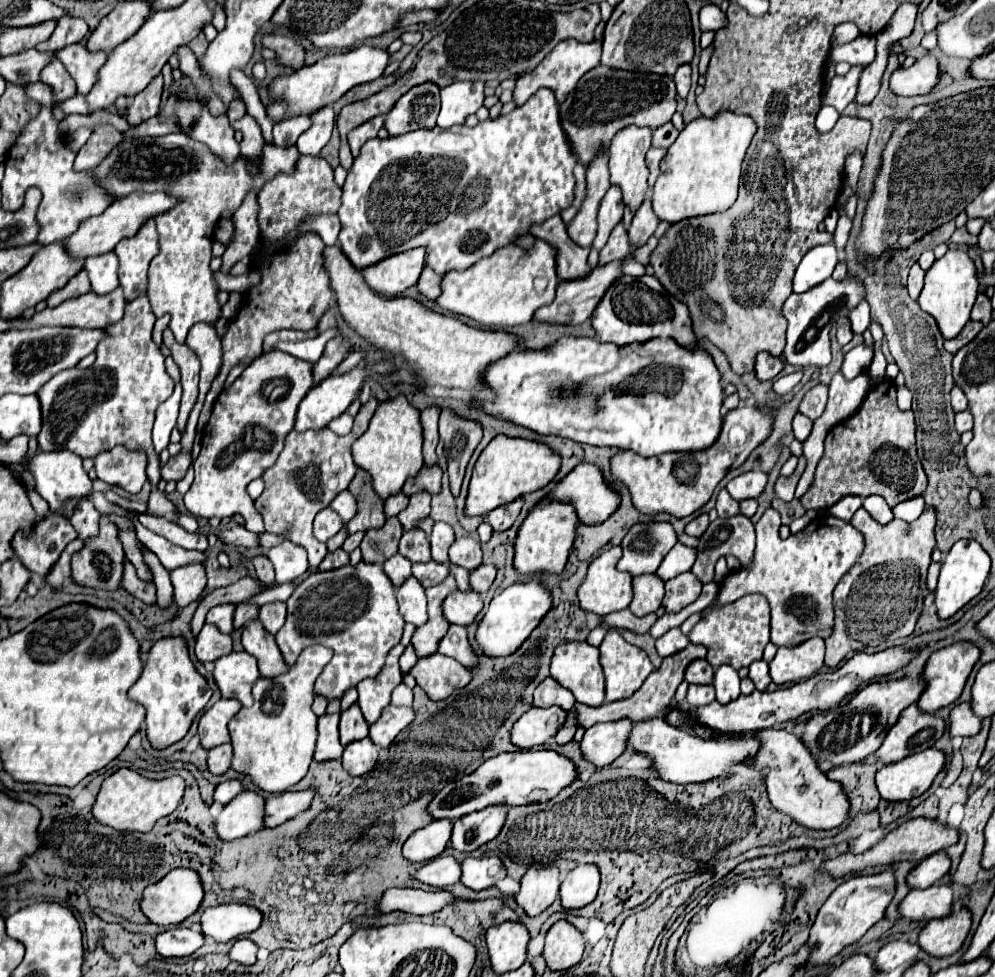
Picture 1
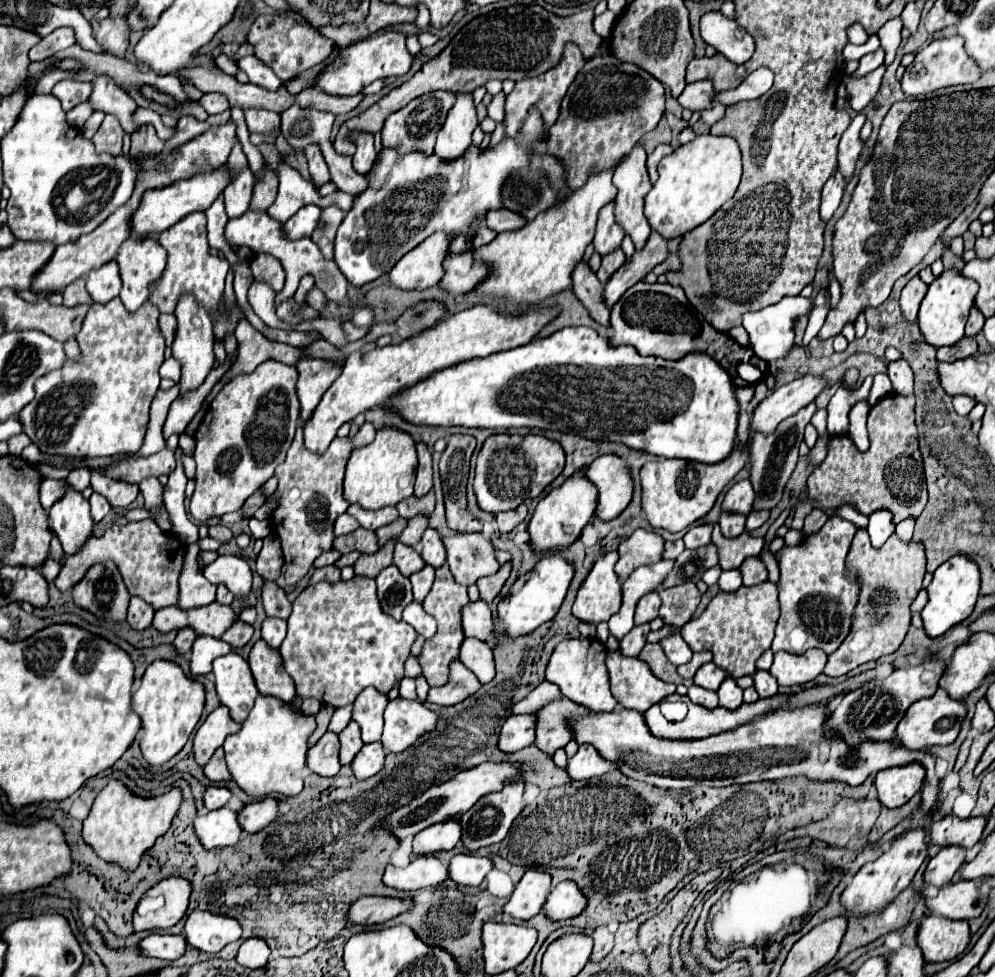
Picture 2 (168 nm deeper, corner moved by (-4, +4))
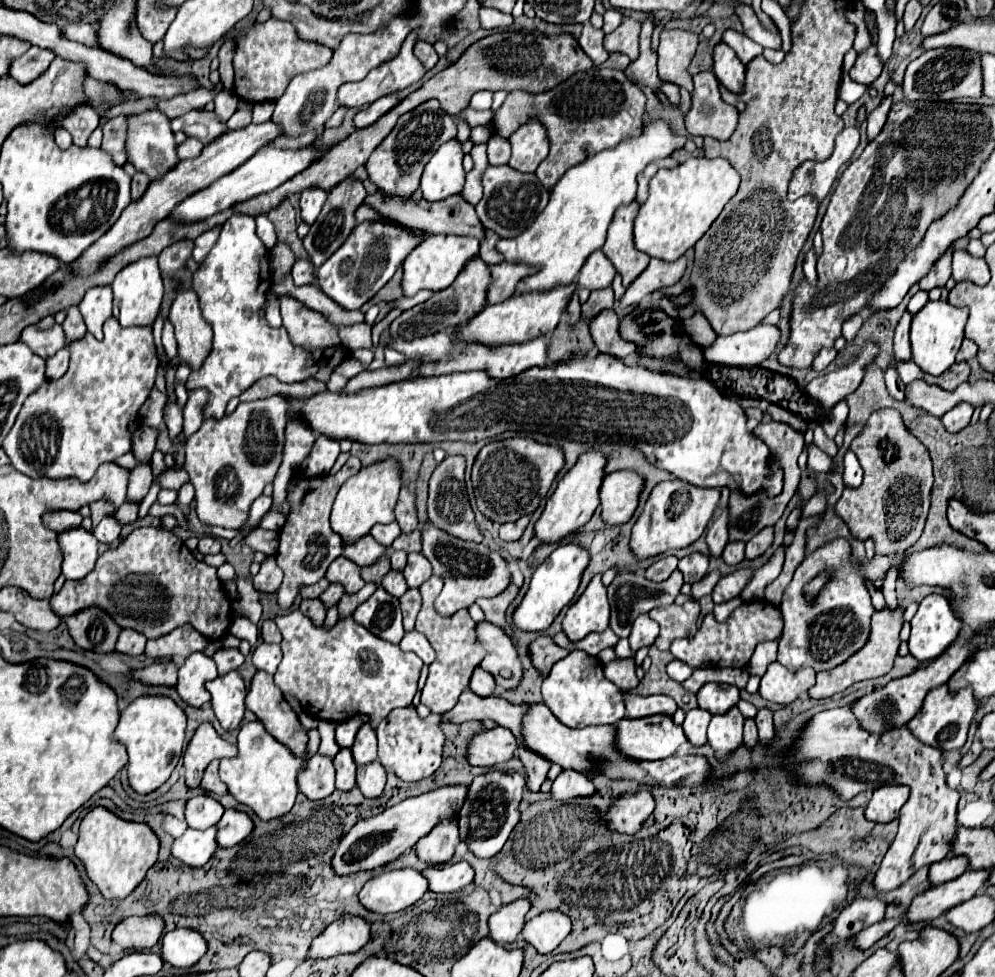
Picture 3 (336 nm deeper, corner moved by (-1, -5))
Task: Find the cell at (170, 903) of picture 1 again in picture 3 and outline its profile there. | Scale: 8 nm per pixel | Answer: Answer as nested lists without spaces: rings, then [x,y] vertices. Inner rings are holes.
[[[132,916],[114,928],[112,940],[124,950],[150,950],[160,940],[162,930],[164,924],[160,916]]]

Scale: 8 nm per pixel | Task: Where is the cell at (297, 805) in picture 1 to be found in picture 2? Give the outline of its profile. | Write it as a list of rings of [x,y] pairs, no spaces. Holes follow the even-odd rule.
[[[265,797],[261,801],[253,801],[253,803],[245,805],[239,811],[239,823],[241,823],[243,831],[257,833],[257,831],[265,829],[269,823],[273,823],[273,819],[277,815],[279,815],[279,803],[277,803],[277,799]]]

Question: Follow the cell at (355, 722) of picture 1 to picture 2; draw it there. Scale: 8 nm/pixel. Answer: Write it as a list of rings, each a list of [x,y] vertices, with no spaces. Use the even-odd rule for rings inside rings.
[[[349,721],[349,725],[339,733],[339,741],[341,741],[341,763],[351,763],[353,757],[359,753],[359,749],[363,747],[363,739],[361,739],[361,729],[357,727],[355,721]]]

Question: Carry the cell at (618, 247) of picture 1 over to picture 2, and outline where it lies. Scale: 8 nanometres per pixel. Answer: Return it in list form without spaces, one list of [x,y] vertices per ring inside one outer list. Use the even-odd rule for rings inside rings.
[[[617,247],[617,251],[613,251],[613,255],[605,255],[605,257],[601,259],[601,267],[599,267],[599,271],[597,271],[599,281],[605,283],[605,281],[611,277],[611,273],[617,271],[617,269],[623,265],[623,261],[625,261],[625,253],[623,253],[621,247]]]

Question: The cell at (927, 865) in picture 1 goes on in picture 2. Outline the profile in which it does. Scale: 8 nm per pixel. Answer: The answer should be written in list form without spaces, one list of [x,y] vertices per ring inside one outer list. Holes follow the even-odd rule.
[[[943,847],[935,857],[931,857],[931,861],[923,873],[923,881],[927,885],[943,887],[953,881],[955,873],[961,869],[963,863],[965,863],[965,849]]]

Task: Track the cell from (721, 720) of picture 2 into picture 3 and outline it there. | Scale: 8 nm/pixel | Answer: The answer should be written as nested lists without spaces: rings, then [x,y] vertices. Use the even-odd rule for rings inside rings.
[[[656,716],[656,718],[622,718],[618,724],[618,738],[614,744],[622,756],[630,760],[662,760],[674,756],[676,750],[686,744],[684,730],[672,722],[670,716]],[[646,720],[660,720],[646,722]],[[642,754],[642,756],[634,756]]]

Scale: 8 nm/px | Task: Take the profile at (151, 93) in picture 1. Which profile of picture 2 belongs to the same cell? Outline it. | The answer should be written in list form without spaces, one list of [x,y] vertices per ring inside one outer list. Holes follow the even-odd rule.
[[[141,125],[133,135],[131,135],[131,153],[129,159],[133,167],[137,167],[137,157],[141,153],[161,153],[163,151],[163,141],[157,137],[153,125]]]

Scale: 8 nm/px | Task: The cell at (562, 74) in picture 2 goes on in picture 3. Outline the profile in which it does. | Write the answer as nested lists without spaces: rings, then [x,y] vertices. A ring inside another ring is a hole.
[[[532,120],[510,136],[512,158],[510,168],[518,172],[536,172],[538,164],[548,156],[548,138],[540,122]]]

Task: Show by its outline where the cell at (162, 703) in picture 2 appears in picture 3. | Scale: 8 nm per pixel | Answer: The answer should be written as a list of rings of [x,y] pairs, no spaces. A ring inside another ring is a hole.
[[[142,696],[120,714],[114,740],[118,740],[128,750],[128,784],[136,794],[150,794],[170,778],[182,756],[184,730],[186,716],[182,708],[178,708],[166,696]]]

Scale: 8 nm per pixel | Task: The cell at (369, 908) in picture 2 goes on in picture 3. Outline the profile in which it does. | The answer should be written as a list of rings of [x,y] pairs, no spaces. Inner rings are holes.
[[[342,916],[312,940],[306,958],[314,960],[314,958],[334,958],[338,954],[352,954],[358,952],[368,940],[370,940],[368,922],[364,922],[358,916]]]

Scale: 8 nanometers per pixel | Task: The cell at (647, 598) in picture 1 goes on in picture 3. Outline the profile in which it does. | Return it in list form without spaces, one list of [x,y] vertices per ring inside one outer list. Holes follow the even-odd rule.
[[[642,614],[636,618],[634,626],[632,626],[632,634],[630,634],[630,648],[634,652],[638,652],[640,648],[652,646],[654,640],[658,636],[658,624],[654,620],[650,620],[648,614]]]

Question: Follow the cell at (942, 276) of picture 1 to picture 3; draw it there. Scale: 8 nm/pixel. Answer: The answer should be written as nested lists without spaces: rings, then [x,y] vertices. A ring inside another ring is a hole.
[[[946,300],[928,302],[914,318],[910,326],[910,342],[912,342],[912,360],[924,370],[926,374],[940,376],[946,372],[956,358],[956,352],[960,350],[960,344],[964,340],[964,326],[968,318],[968,308],[956,308],[946,304]]]

